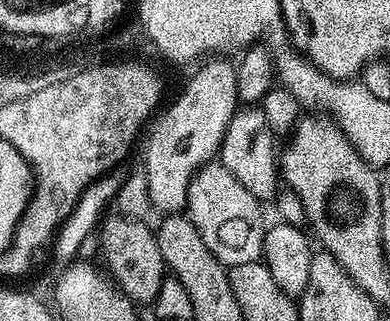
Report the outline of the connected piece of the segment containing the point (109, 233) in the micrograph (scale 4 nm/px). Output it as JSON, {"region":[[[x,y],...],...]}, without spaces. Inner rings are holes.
{"region":[[[107,215],[100,224],[102,232],[102,256],[106,259],[105,271],[119,292],[122,292],[135,305],[153,305],[160,286],[166,281],[168,269],[160,254],[155,229],[142,220],[129,220],[124,215]],[[110,271],[110,272],[109,272]]]}

